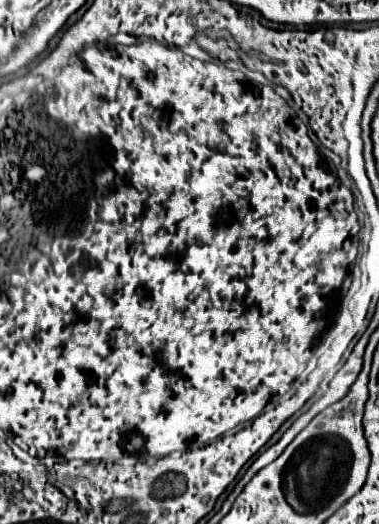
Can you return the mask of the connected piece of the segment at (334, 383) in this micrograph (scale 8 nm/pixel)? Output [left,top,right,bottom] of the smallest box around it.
[261,366,359,456]

